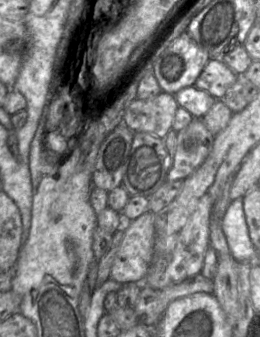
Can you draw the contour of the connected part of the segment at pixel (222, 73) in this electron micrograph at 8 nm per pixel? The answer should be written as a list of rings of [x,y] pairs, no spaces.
[[[210,59],[197,78],[194,87],[204,90],[216,100],[223,99],[238,75],[220,59]]]

